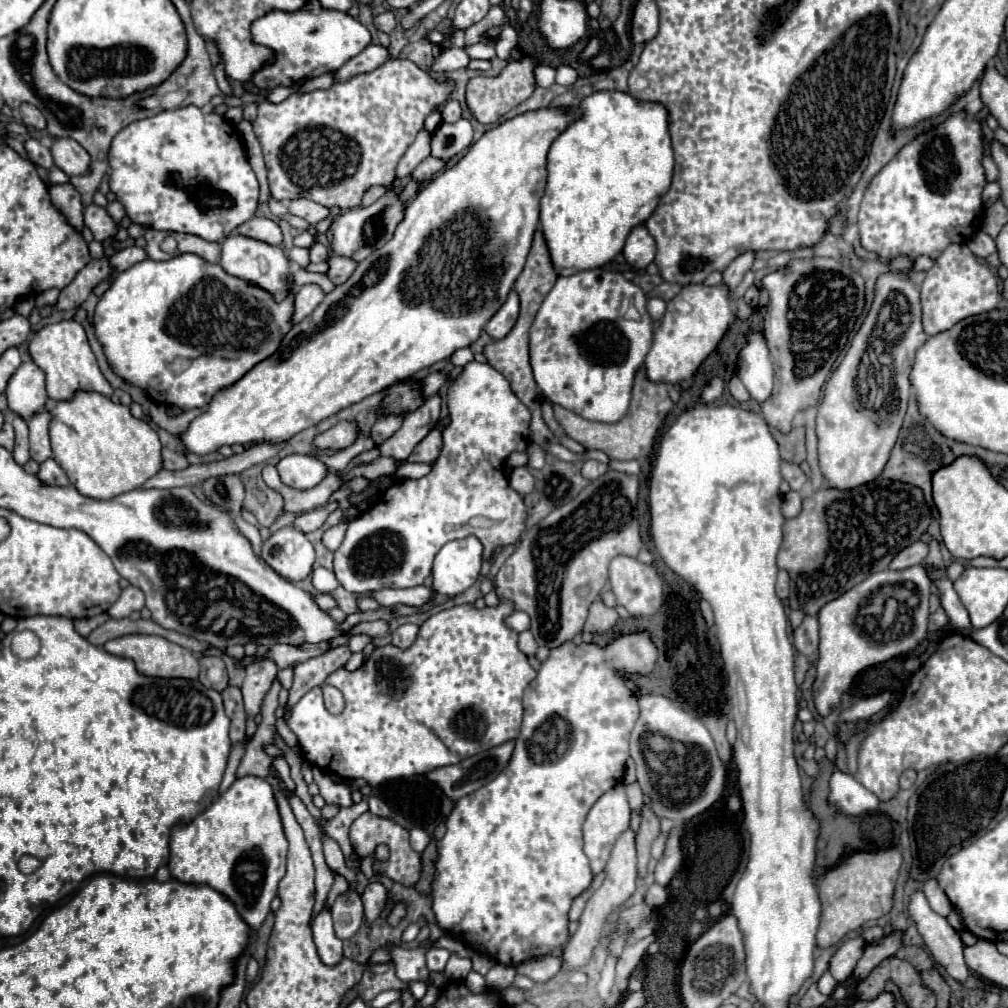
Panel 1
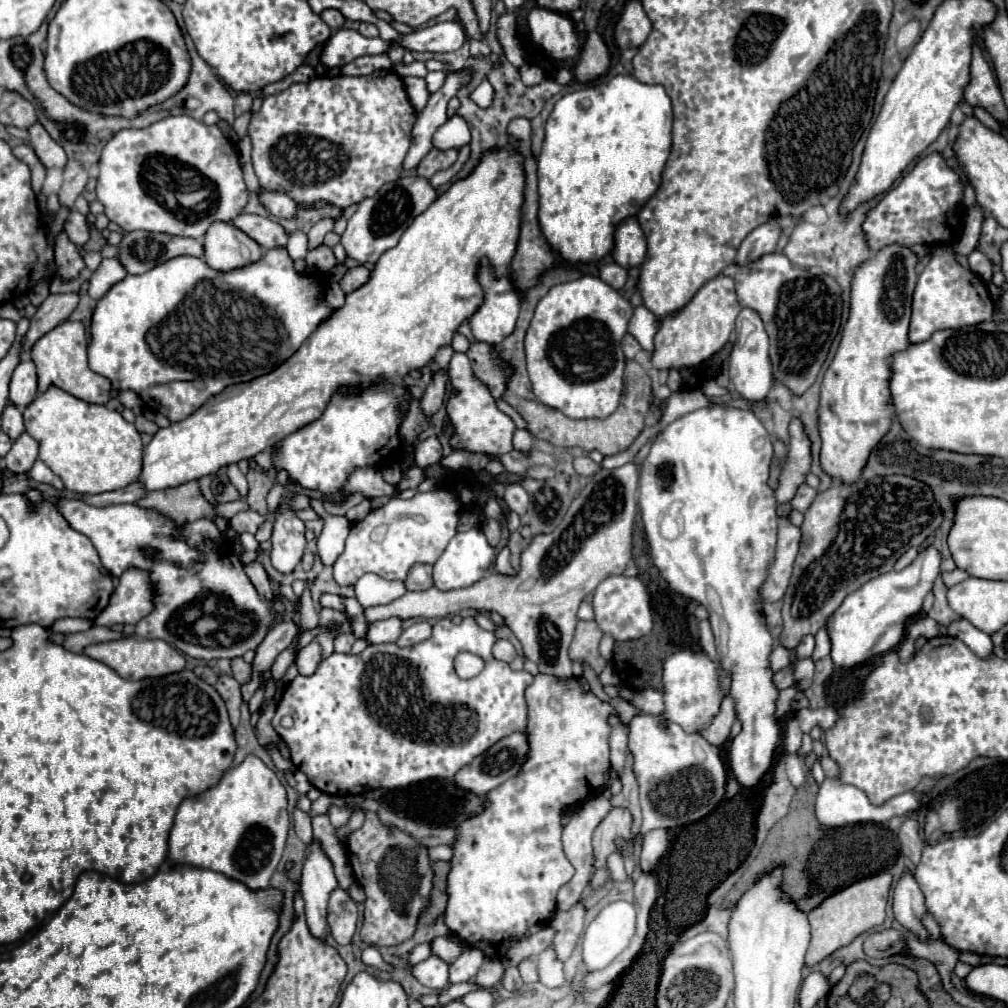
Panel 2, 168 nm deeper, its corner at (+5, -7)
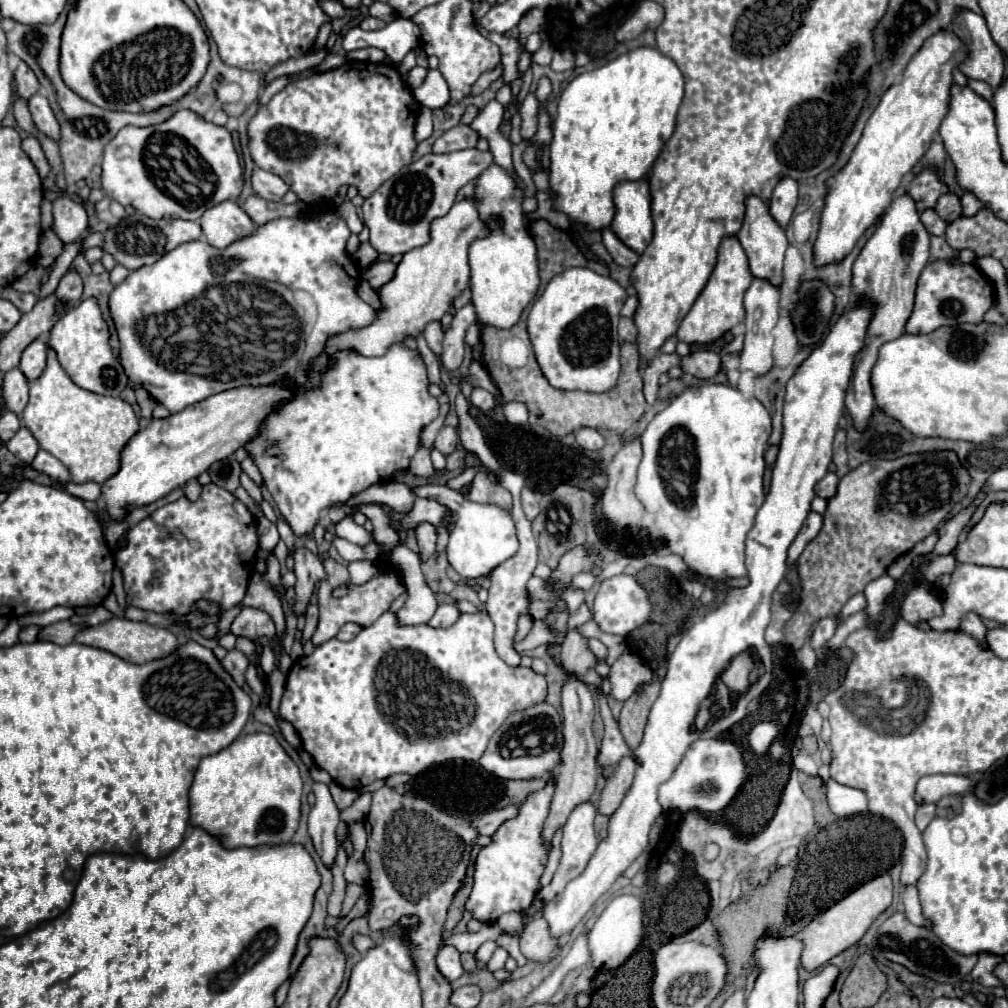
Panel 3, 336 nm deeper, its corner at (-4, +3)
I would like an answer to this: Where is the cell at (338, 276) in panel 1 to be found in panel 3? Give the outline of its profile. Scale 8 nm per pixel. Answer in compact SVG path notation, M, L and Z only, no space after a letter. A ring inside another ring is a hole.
M378 261L378 263L372 263L368 269L362 271L362 279L370 287L376 289L376 287L382 287L388 279L392 279L394 269L396 269L396 263L392 263L392 261Z

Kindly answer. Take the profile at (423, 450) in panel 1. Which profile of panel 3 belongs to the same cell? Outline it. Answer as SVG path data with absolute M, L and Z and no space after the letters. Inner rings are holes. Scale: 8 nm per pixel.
M442 427L436 437L436 449L444 455L450 455L456 449L456 441L458 441L458 437L456 437L454 427Z

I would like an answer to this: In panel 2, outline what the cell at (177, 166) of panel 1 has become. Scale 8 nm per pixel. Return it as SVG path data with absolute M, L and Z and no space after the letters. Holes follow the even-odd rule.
M179 115L179 117L165 117L145 129L123 129L119 131L105 147L103 147L103 153L101 153L101 159L99 159L99 177L97 177L97 199L101 201L101 205L105 207L105 215L109 217L109 221L117 223L121 229L125 231L137 231L137 229L143 229L143 231L155 231L155 233L169 233L169 235L183 235L183 237L193 237L193 239L201 239L205 235L205 231L209 229L209 225L213 221L231 221L235 219L243 207L247 205L247 197L249 197L249 191L245 187L245 181L243 181L243 173L241 173L241 167L237 163L237 155L235 155L235 145L219 131L219 127L215 125L205 125L189 115Z

